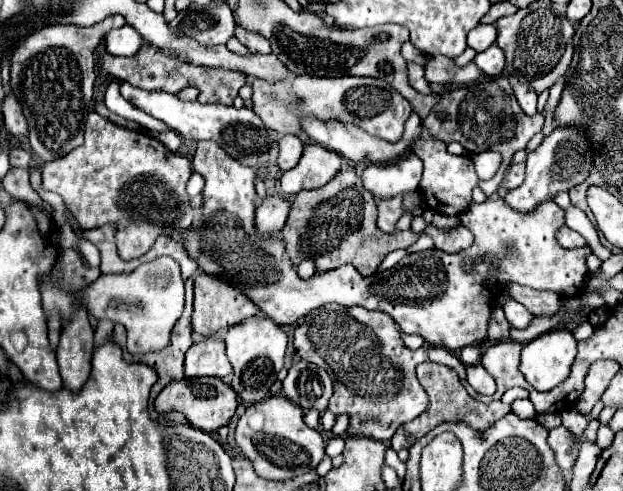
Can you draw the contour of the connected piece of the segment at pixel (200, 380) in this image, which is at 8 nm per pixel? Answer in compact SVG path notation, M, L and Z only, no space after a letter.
M197 377L197 379L183 379L177 383L169 383L155 399L155 409L159 413L169 413L169 411L183 411L187 421L197 427L203 429L207 433L217 431L219 427L227 425L229 419L233 417L235 409L237 409L237 395L233 391L231 385L225 385L221 379L217 377Z

